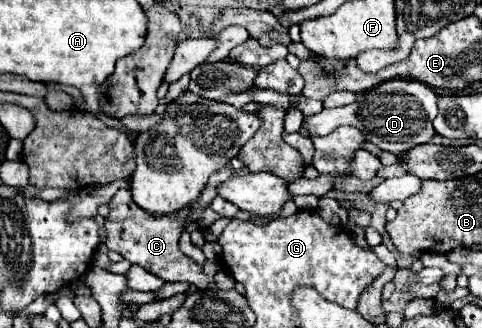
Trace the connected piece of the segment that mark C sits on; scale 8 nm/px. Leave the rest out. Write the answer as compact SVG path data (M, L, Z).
M225 167L217 173L213 173L209 177L209 183L205 185L205 191L201 191L201 197L197 197L197 203L183 207L181 211L177 211L177 215L149 215L149 211L141 211L141 207L137 207L137 203L133 203L129 189L119 189L113 195L113 199L107 203L109 215L105 217L106 246L109 250L123 255L129 263L141 265L145 271L161 277L163 281L185 281L185 283L193 283L201 289L213 289L215 287L213 279L207 277L193 259L189 259L187 255L183 255L179 251L177 239L185 231L183 225L185 225L187 217L197 209L209 207L211 199L217 195L217 185L221 181L227 181L233 175L235 175L233 167Z

